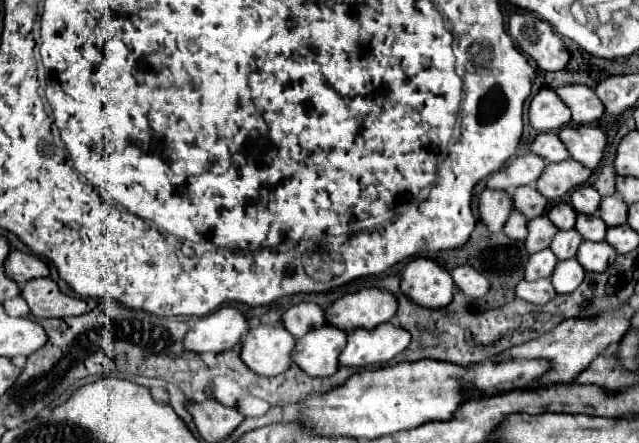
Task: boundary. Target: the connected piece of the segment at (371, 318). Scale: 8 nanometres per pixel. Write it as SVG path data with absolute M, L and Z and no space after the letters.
M360 289L336 299L326 309L326 323L342 331L354 331L358 327L376 327L396 315L396 299L384 289Z

